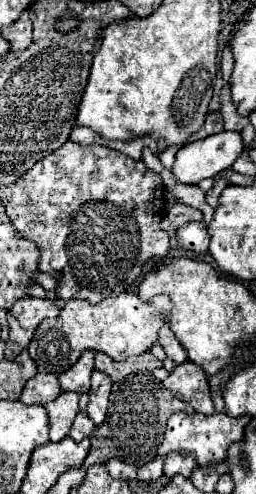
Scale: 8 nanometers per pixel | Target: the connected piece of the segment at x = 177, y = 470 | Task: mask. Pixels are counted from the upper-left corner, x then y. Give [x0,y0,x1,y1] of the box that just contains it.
[164,453,196,477]

